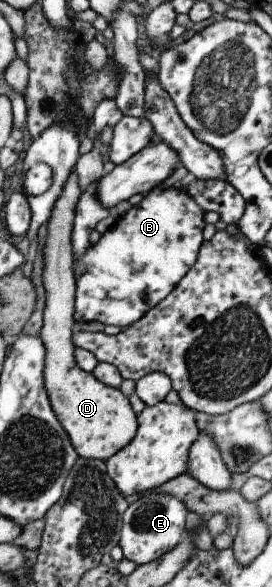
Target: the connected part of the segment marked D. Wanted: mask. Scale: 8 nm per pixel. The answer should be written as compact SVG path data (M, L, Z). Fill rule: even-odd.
M74 171L64 182L58 201L55 201L49 220L46 222L47 234L42 255L44 256L44 265L42 270L42 285L45 291L44 311L42 314L42 329L38 337L42 340L44 354L43 384L46 390L51 410L61 425L64 433L69 439L77 456L102 460L105 462L112 457L117 451L125 448L135 436L137 430L136 416L131 410L129 401L125 398L118 388L111 388L101 384L91 373L85 373L75 365L73 355L73 345L70 338L72 335L71 327L74 320L72 319L74 311L74 274L72 271L72 250L70 247L71 227L74 219L74 208L80 197L80 190L76 183Z

